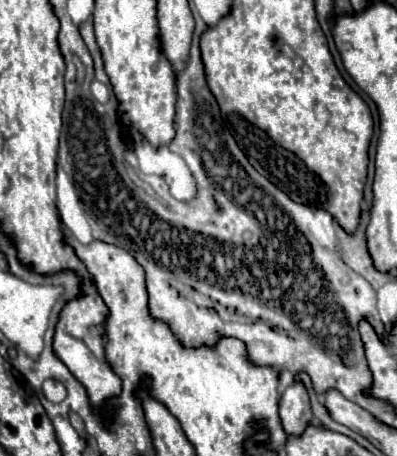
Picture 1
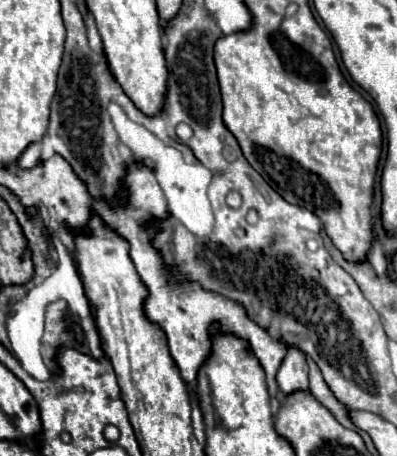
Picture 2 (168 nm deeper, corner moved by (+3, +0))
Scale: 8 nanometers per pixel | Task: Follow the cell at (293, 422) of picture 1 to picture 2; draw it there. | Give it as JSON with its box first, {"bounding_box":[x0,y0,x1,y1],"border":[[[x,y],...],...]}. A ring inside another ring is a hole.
{"bounding_box":[277,350,307,396],"border":[[[287,350],[287,356],[277,372],[277,384],[281,394],[285,396],[295,392],[307,392],[307,362],[301,350]]]}

